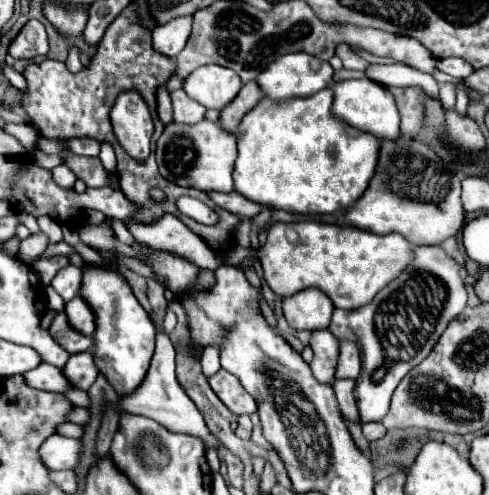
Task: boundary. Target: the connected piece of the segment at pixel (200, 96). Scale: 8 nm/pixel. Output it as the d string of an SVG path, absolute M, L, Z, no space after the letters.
M208 64L196 68L184 82L184 90L190 98L206 108L222 110L240 92L242 82L234 70Z

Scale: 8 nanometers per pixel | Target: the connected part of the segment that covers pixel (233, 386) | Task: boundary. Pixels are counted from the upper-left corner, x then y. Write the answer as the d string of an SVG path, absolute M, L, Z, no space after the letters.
M220 370L216 372L208 384L212 386L214 394L222 400L222 404L236 416L242 416L242 414L254 414L256 412L256 402L254 398L242 388L242 384L238 382L236 376L232 376L230 372L226 370Z

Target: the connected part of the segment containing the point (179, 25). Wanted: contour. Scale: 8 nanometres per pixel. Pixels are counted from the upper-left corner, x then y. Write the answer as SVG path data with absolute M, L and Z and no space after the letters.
M192 16L174 18L168 24L156 26L152 30L152 48L158 54L164 54L168 58L176 58L178 52L186 46L186 40L190 36L192 28Z

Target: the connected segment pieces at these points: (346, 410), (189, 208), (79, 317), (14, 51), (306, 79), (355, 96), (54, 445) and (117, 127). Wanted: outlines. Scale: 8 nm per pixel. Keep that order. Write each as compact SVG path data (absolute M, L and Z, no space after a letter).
M334 380L332 388L336 392L336 400L338 400L338 406L340 406L342 416L348 422L360 424L358 406L356 406L356 398L354 398L354 380Z
M182 196L176 200L176 208L180 214L190 216L202 224L216 224L216 220L218 220L218 216L204 202L200 202L196 198Z
M80 296L74 297L65 304L64 311L68 322L78 332L82 332L84 336L92 336L94 328L96 328L94 314L88 308L88 304Z
M28 20L18 36L10 42L10 56L32 60L36 56L48 54L48 36L44 26L38 20Z
M286 54L282 58L276 58L268 70L260 72L260 78L256 78L256 84L270 100L292 100L292 98L304 98L320 92L322 88L330 86L332 82L332 66L320 58L312 58L310 54Z
M358 78L358 80L344 80L344 82L334 82L332 86L334 92L334 102L332 102L332 114L340 118L342 122L366 130L378 138L398 138L400 134L400 114L394 104L394 96L380 86L378 82L370 78Z
M50 436L44 440L40 448L40 460L48 470L70 470L78 462L80 452L80 440L78 438L66 438L66 436Z
M130 90L116 98L110 112L114 134L122 148L136 160L144 160L150 154L150 136L154 132L152 118L146 102L138 92Z

